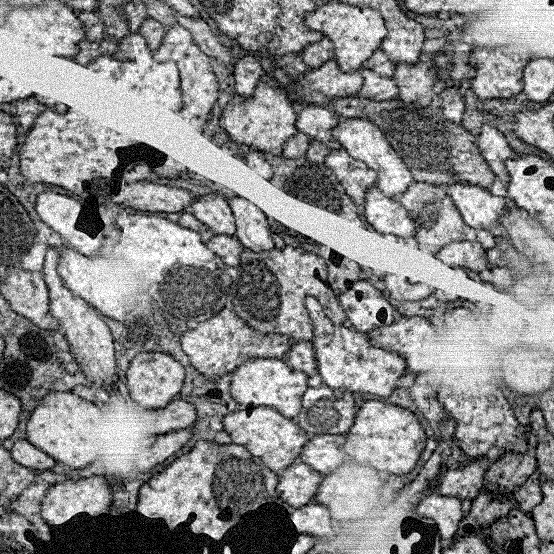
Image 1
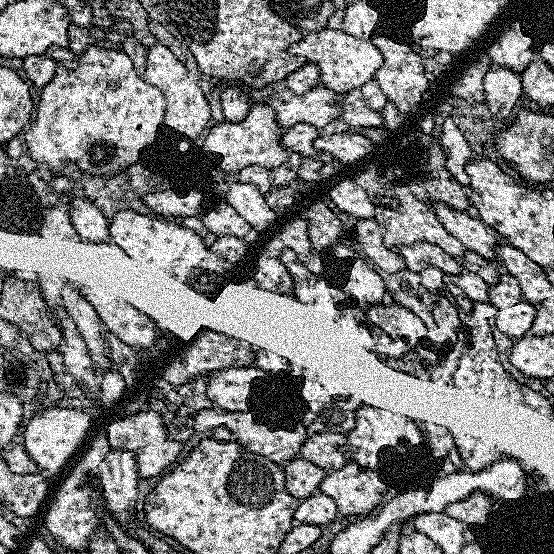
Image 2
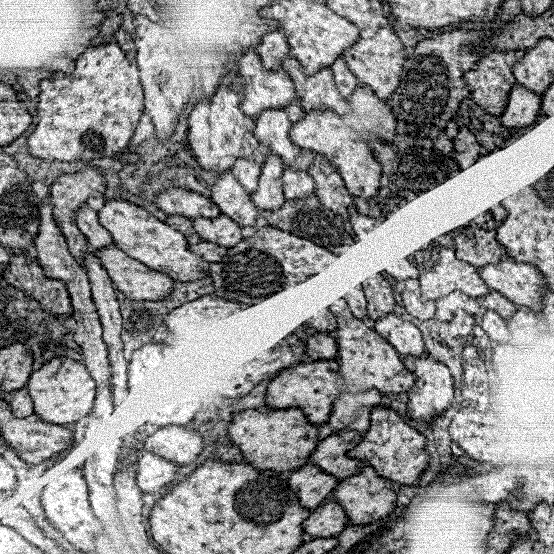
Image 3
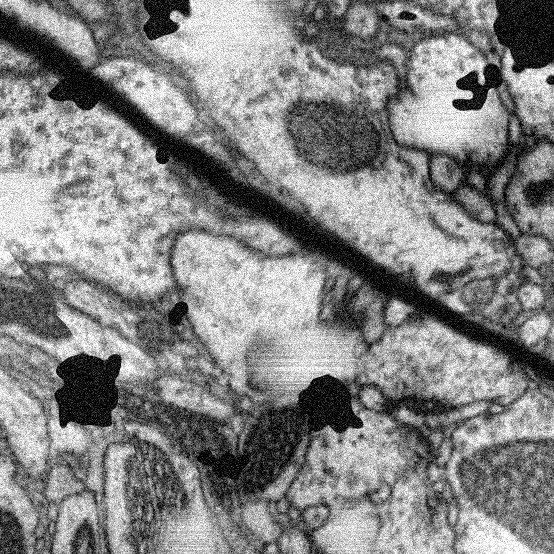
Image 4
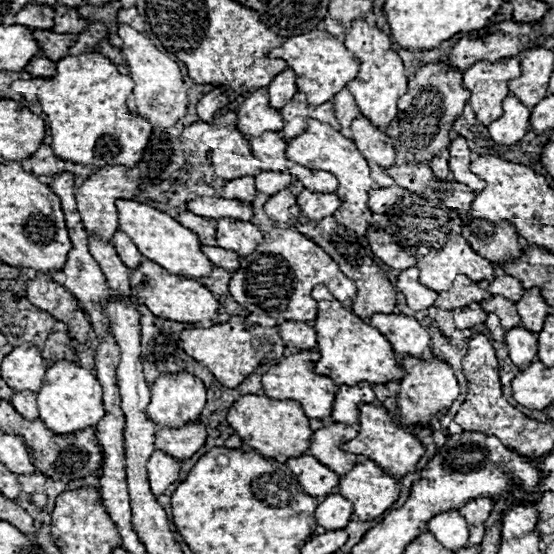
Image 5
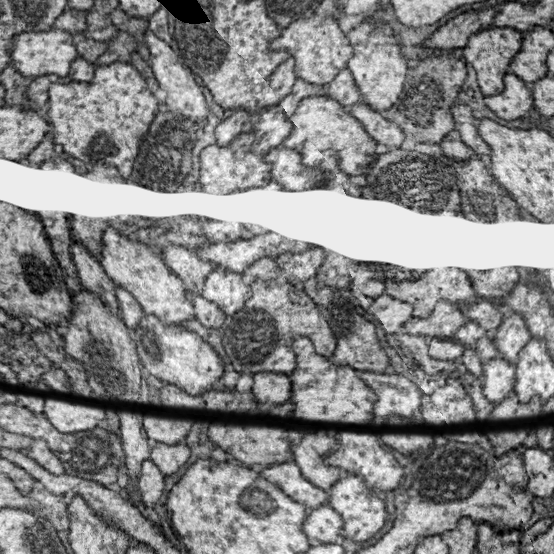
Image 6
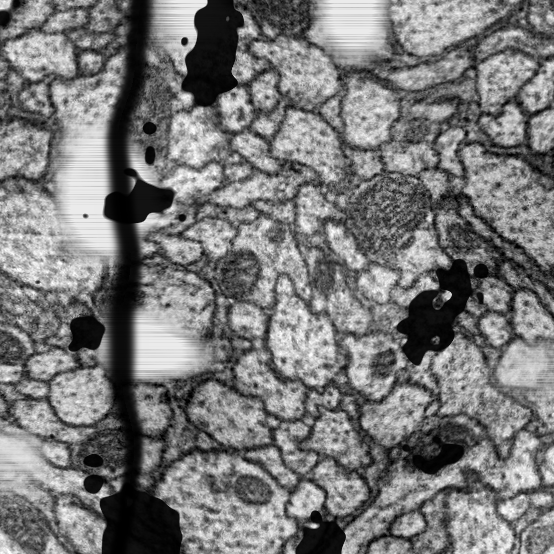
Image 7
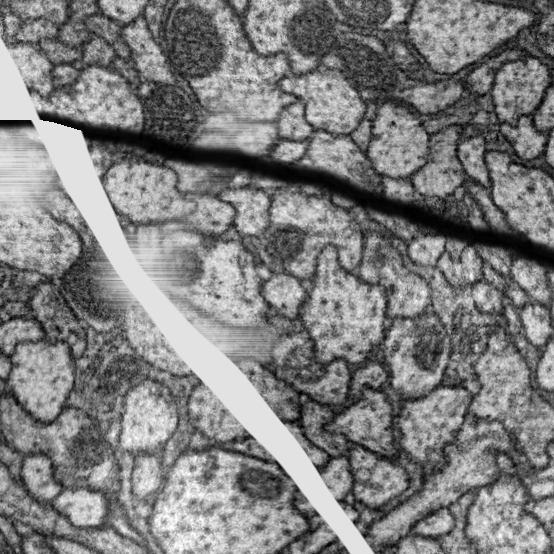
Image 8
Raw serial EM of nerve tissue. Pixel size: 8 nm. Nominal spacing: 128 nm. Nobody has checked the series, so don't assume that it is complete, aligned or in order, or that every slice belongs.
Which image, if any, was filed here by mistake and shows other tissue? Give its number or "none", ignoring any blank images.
4

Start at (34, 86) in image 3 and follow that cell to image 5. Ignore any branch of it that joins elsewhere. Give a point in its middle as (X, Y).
(3, 81)

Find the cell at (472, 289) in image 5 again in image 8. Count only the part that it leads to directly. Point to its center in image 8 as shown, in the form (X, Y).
(470, 269)

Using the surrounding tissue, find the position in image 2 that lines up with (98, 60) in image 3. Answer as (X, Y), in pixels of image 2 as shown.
(103, 59)

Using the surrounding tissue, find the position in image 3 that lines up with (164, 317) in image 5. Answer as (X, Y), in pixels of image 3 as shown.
(141, 303)

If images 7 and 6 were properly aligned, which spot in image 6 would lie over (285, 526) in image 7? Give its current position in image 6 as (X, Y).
(298, 543)

